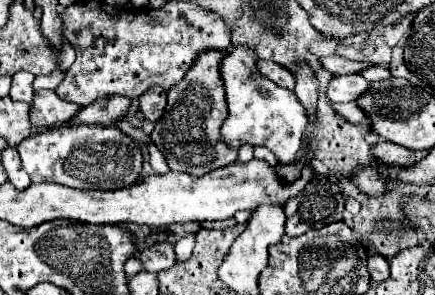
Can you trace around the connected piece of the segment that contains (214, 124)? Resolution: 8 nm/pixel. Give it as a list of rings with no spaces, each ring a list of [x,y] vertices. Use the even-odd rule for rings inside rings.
[[[205,49],[197,55],[185,77],[175,83],[167,95],[167,107],[161,119],[155,123],[151,133],[153,143],[165,155],[173,171],[183,171],[191,175],[205,175],[219,167],[225,167],[237,159],[237,149],[223,143],[221,125],[227,119],[225,85],[221,79],[221,61],[227,57],[229,49]]]

